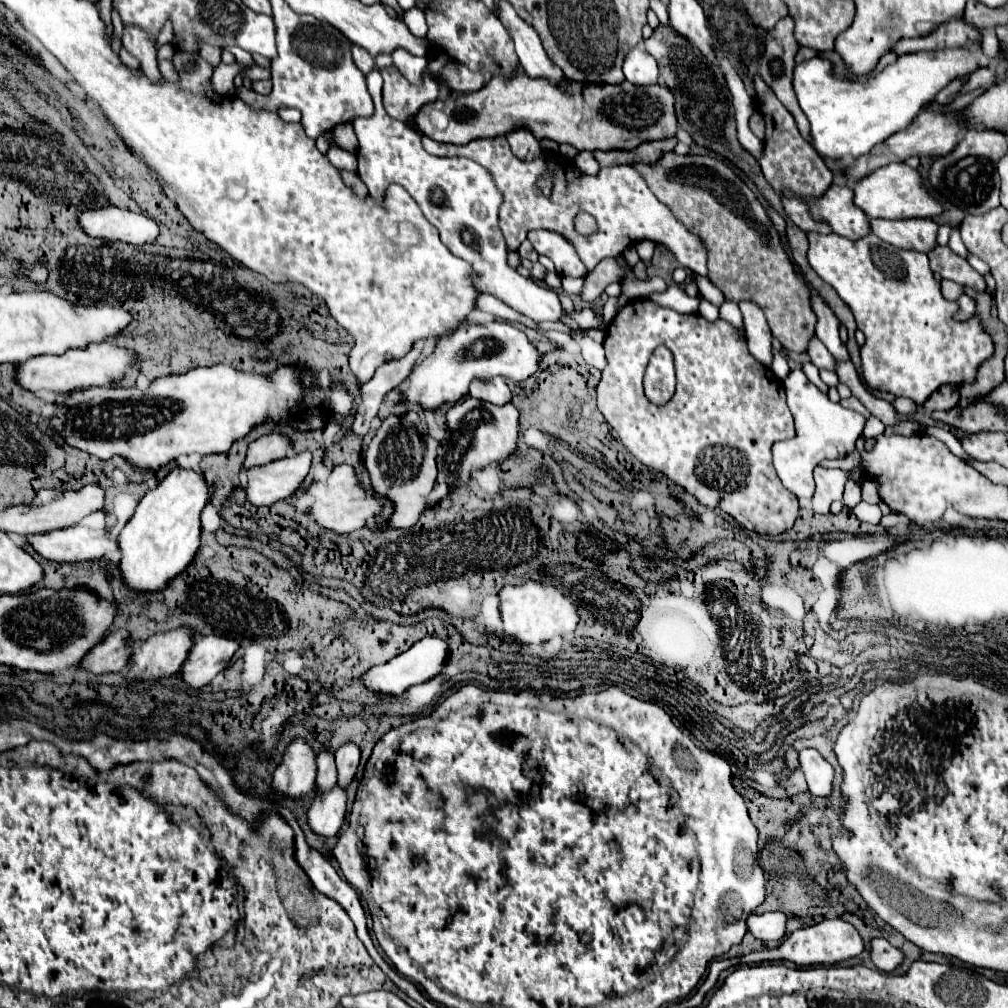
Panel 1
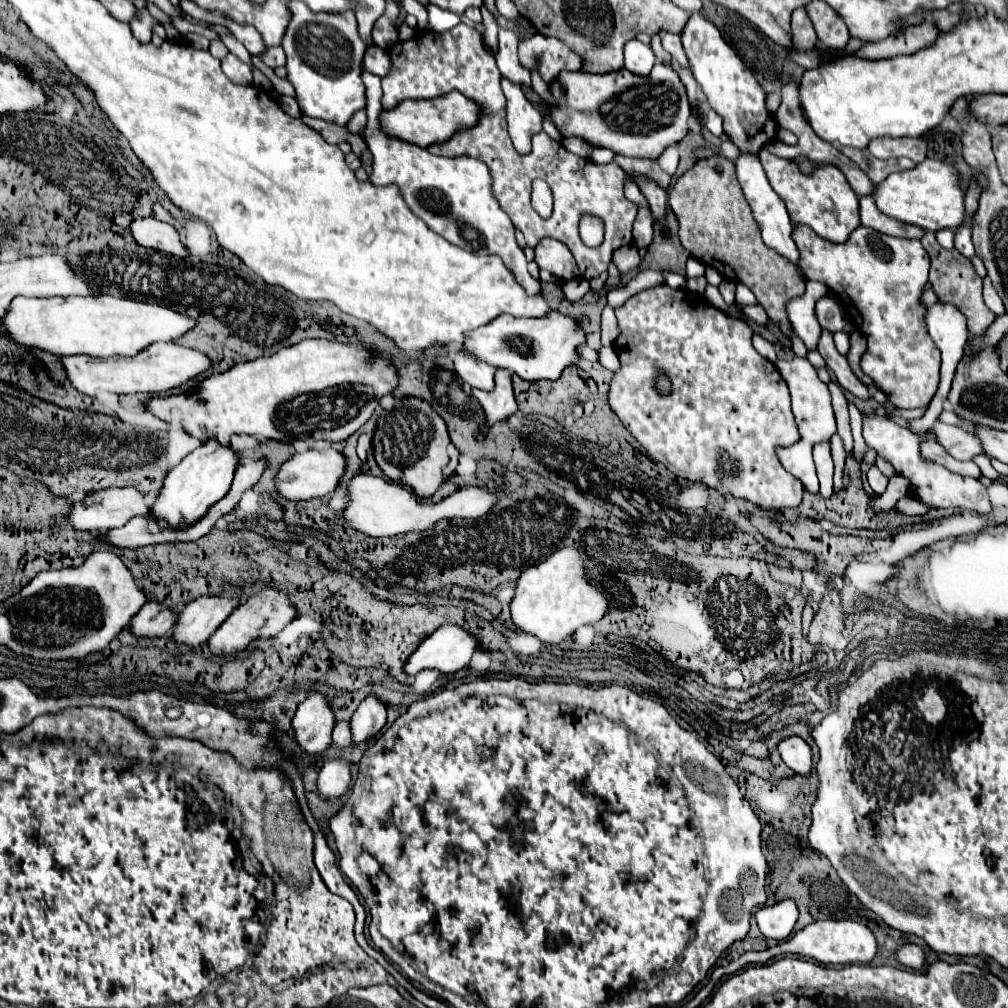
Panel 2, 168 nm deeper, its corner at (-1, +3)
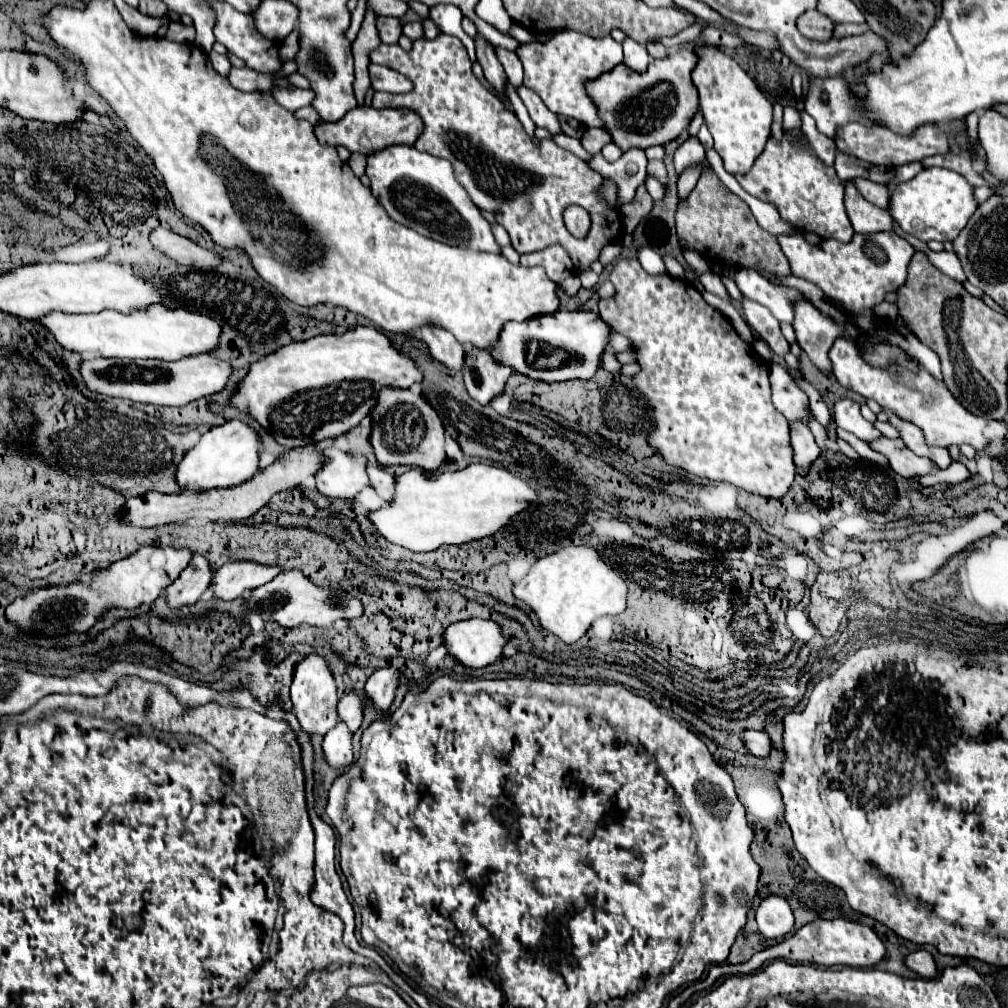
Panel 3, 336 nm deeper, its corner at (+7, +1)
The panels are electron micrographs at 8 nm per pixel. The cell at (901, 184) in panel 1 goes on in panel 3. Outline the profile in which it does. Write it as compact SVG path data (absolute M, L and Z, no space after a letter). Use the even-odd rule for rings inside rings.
M926 167L916 177L894 185L894 191L890 193L888 213L906 233L914 235L924 243L932 239L942 243L954 241L978 207L972 197L972 189L974 187L956 171L942 167Z

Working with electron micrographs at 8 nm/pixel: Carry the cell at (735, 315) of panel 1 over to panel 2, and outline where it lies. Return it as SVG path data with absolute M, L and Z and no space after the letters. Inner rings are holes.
M726 279L726 281L722 281L720 283L720 293L722 293L722 297L724 297L724 301L726 301L726 305L734 305L734 289L736 289L736 285L734 285L734 281L730 281L730 279Z

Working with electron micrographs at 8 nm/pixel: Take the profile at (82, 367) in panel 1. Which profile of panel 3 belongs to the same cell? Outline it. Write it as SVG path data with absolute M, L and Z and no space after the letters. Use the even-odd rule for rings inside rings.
M208 353L188 355L178 361L160 361L160 359L144 359L144 361L124 361L124 359L94 359L80 363L80 375L86 387L92 393L102 393L108 397L120 397L134 403L152 403L152 405L186 405L200 397L208 397L218 393L228 377L230 365L220 361Z

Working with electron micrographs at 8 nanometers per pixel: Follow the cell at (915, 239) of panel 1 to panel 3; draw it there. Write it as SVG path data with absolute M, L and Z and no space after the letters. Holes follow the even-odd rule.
M846 183L846 213L852 221L856 233L880 233L880 231L894 231L894 221L890 213L878 205L872 205L852 185Z

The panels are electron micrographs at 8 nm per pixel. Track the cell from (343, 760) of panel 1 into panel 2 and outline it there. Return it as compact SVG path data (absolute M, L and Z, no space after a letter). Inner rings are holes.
M368 695L350 719L352 741L368 741L386 725L386 705L376 695Z

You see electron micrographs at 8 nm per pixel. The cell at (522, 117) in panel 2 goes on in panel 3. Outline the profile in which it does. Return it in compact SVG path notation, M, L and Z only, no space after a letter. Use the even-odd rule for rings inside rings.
M478 35L478 41L476 41L476 55L478 55L478 61L480 61L482 69L484 69L486 81L496 89L498 99L502 101L502 105L508 111L512 111L512 103L510 103L510 99L506 95L506 81L508 81L508 77L504 73L504 67L496 59L492 45L488 41L484 41L484 37L480 37L480 35Z

